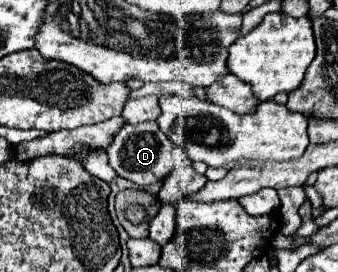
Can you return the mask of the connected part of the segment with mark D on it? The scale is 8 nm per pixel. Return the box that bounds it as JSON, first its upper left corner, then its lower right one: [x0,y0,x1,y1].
[107,121,175,189]

